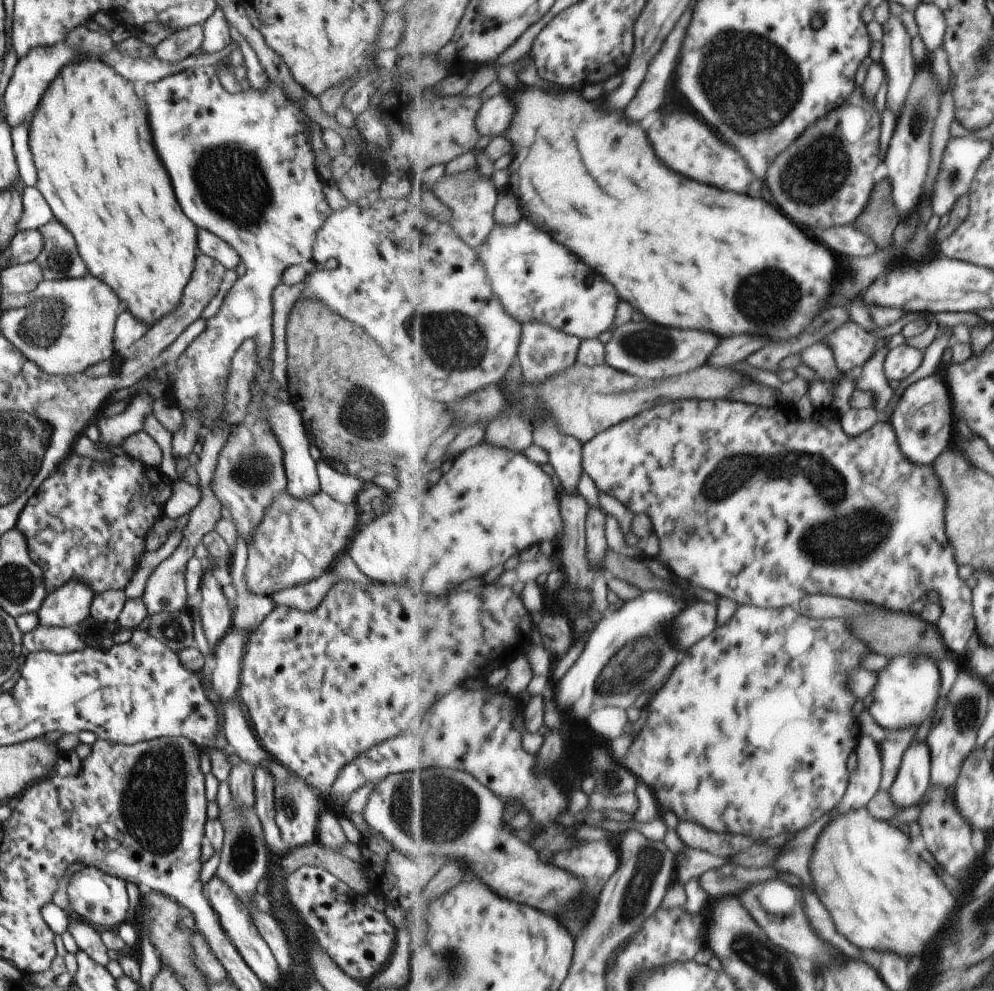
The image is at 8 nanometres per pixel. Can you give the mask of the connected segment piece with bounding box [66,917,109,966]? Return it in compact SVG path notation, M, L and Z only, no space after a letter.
M70 917L66 928L75 940L79 950L83 951L89 958L101 966L105 966L107 958L107 948L101 942L98 930L93 928L87 921L79 918Z

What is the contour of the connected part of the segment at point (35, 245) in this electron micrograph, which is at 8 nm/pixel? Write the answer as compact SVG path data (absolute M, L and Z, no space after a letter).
M37 229L17 231L5 250L8 266L33 262L41 252L42 244L43 241Z

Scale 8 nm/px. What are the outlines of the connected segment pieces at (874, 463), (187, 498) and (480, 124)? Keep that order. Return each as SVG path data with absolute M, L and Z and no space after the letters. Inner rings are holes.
M677 400L677 402L669 402L669 404L661 404L661 406L655 406L653 410L645 410L645 414L639 414L637 418L633 417L619 424L613 425L609 427L607 430L604 430L602 433L599 433L593 440L589 441L583 447L583 468L584 471L587 472L591 478L596 482L598 489L603 491L609 495L612 495L617 500L619 500L631 513L633 514L647 514L647 516L651 516L653 514L653 524L654 524L654 532L660 541L660 552L657 557L657 560L661 562L664 567L668 566L671 570L679 576L679 578L683 578L693 587L704 588L705 590L711 590L714 592L718 598L728 598L731 601L735 601L738 606L740 605L753 605L761 608L781 608L782 606L787 606L789 604L795 604L795 602L799 602L801 598L805 598L807 594L835 594L835 596L841 596L841 598L849 598L849 600L863 600L863 602L873 602L873 604L879 604L879 606L885 606L885 608L893 608L893 610L897 610L898 612L906 612L907 608L911 608L923 594L928 592L929 590L935 590L938 595L939 605L943 607L943 612L941 613L941 618L937 620L936 628L940 634L943 643L945 643L949 650L956 652L957 654L966 654L968 656L967 644L969 644L969 640L971 640L971 636L973 634L978 633L976 630L976 616L975 610L972 601L972 588L969 588L965 582L959 578L959 566L956 550L952 544L952 540L948 538L948 531L946 530L946 510L948 509L948 500L946 499L946 494L942 491L941 482L939 482L939 475L936 473L936 470L933 470L933 466L929 464L929 466L921 466L921 464L913 464L911 459L902 451L896 430L892 423L887 421L877 421L873 427L871 427L868 431L865 431L862 435L858 437L850 437L845 431L844 427L840 421L841 418L837 416L837 414L831 418L827 418L827 420L820 420L816 416L810 416L807 419L800 418L798 416L794 416L792 413L787 412L783 407L775 406L775 407L763 407L752 404L743 404L743 402L733 402L733 400ZM677 508L681 508L687 516L683 518L683 516L679 516L677 518ZM877 556L881 556L881 570L877 572L875 570L875 560L877 560Z
M172 481L171 494L163 505L162 512L169 518L177 518L182 514L187 514L200 502L202 492L197 484L192 485L185 481Z
M499 94L489 102L484 101L476 118L476 127L480 136L491 136L495 140L495 136L501 136L509 128L513 114L515 114L515 108L509 96L505 94Z

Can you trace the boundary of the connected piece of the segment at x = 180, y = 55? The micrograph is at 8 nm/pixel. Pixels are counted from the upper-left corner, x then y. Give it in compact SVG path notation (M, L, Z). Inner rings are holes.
M191 25L186 29L175 30L171 36L164 38L153 47L153 57L165 62L176 63L195 53L200 48L201 40L199 25Z

